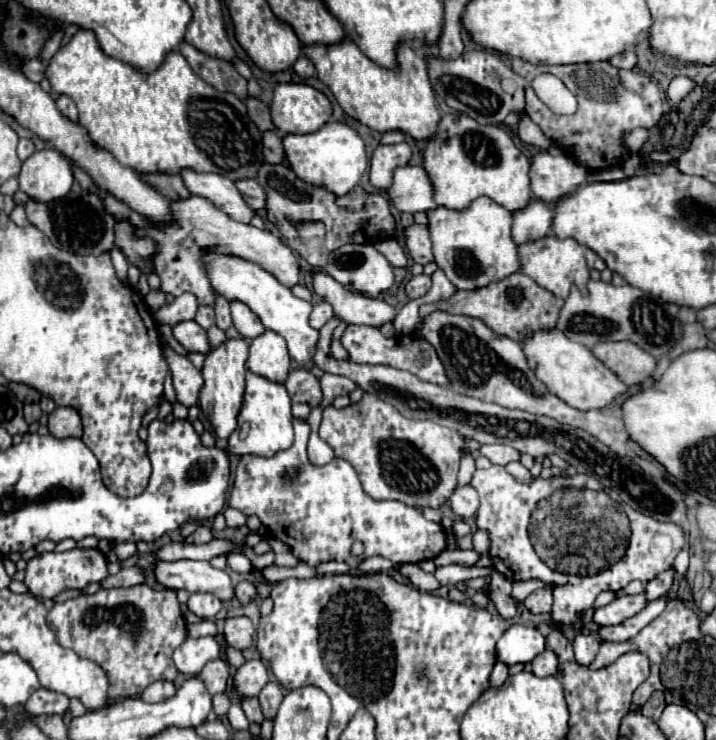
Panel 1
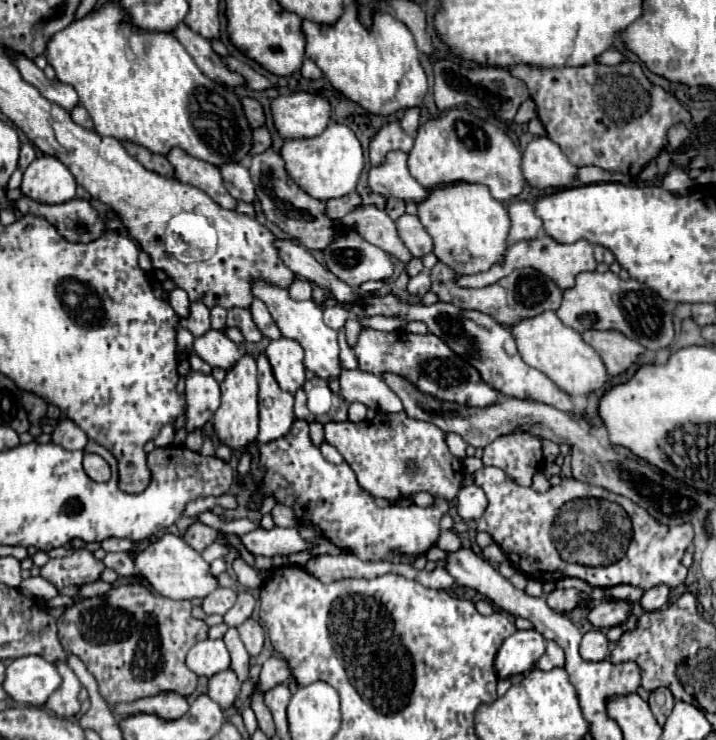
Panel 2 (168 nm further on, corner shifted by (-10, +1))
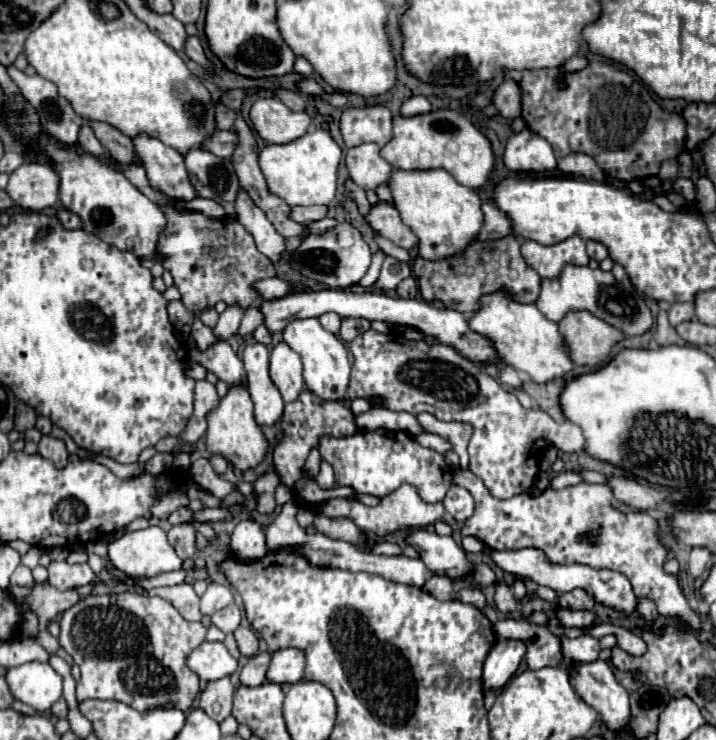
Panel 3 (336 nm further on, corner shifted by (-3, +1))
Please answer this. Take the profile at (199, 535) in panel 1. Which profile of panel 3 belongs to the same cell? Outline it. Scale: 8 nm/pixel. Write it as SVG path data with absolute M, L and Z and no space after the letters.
M190 523L174 525L168 531L168 543L174 547L176 555L182 559L192 559L196 551L196 531Z

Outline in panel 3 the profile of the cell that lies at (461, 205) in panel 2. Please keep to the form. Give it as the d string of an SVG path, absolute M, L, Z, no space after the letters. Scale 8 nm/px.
M392 169L392 181L388 181L388 189L392 191L394 207L398 209L402 221L418 237L418 253L424 259L446 259L462 251L470 241L476 239L482 227L484 215L480 211L478 193L460 185L444 169Z

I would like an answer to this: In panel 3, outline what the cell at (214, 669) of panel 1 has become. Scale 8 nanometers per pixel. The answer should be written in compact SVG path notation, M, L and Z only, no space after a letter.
M228 677L210 681L208 687L200 695L200 709L208 713L216 723L222 723L230 711L232 711L232 697L234 697L234 685Z

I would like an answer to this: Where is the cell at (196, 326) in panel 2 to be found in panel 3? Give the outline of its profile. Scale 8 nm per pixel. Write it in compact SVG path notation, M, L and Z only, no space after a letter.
M198 317L192 323L192 337L194 337L198 349L208 349L210 345L214 345L218 341L216 335L214 335L214 331L210 327L206 327Z

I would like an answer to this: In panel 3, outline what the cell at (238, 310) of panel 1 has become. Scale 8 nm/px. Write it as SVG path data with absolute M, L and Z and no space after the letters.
M324 289L324 291L302 291L302 293L294 293L288 297L280 297L280 299L272 299L272 301L264 301L262 305L262 313L264 313L264 325L276 333L282 331L288 321L296 321L296 319L308 319L308 317L320 317L324 313L338 313L340 317L364 317L368 321L386 321L392 325L406 325L406 327L414 327L418 331L422 331L424 335L432 335L436 337L440 343L444 345L452 345L458 353L462 353L464 357L468 357L470 361L496 361L496 351L494 347L478 333L470 331L466 317L454 309L436 309L430 303L422 301L422 299L400 299L400 297L388 297L384 293L352 293L352 291L338 291L338 289Z

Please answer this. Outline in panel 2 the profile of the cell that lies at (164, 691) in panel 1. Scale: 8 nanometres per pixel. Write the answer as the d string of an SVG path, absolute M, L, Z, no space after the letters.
M159 693L155 697L145 697L145 699L133 701L133 703L113 705L113 713L121 715L121 717L143 711L143 713L155 713L163 719L177 719L177 717L183 717L187 713L187 709L189 709L187 697L183 697L179 693Z

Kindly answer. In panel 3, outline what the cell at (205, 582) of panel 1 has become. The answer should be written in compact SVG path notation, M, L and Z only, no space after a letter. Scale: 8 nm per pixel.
M146 527L140 531L128 531L122 537L108 543L108 559L124 573L128 575L140 575L140 577L154 577L158 573L166 571L178 571L182 567L182 559L174 553L166 539L166 531L160 527Z

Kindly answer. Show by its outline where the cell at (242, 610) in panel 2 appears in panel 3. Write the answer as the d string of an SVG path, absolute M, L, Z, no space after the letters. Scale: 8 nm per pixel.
M232 603L212 615L212 625L216 625L224 633L232 633L240 625L240 619L242 619L242 615L240 615L238 607Z

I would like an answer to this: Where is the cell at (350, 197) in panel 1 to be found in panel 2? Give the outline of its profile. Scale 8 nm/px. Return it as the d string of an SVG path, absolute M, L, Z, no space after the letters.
M357 191L349 193L345 197L339 197L339 199L329 199L327 201L327 215L331 219L341 219L347 213L351 213L353 209L357 209L359 205L361 205L361 195Z

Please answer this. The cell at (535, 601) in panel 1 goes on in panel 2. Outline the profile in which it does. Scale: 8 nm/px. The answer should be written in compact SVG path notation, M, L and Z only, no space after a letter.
M553 589L547 595L547 605L557 613L569 613L579 605L577 589Z

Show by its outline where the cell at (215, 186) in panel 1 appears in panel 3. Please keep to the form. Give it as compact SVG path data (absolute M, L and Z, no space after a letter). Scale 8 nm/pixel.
M144 133L134 137L132 143L136 145L136 153L140 153L140 167L144 167L146 177L156 191L184 201L196 197L196 191L186 175L184 157L176 153L176 149Z

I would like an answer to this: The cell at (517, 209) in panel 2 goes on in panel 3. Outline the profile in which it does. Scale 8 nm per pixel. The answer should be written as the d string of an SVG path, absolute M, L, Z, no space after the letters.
M484 203L482 213L484 213L484 225L482 225L480 233L476 235L476 239L494 241L494 239L502 239L512 233L510 219L494 203Z

